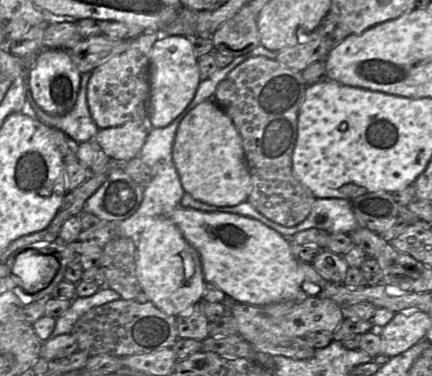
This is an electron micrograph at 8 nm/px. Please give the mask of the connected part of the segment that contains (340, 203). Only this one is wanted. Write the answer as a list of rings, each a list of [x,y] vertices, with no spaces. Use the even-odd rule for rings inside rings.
[[[185,192],[180,201],[180,206],[183,208],[194,209],[202,212],[232,213],[232,214],[237,214],[240,216],[252,218],[262,222],[269,228],[277,231],[278,233],[280,233],[285,237],[293,237],[293,235],[295,235],[296,233],[307,230],[309,228],[322,229],[328,232],[329,234],[331,233],[350,234],[359,227],[358,221],[355,217],[352,208],[352,200],[342,199],[342,198],[317,198],[313,203],[312,210],[308,215],[308,217],[303,222],[293,227],[286,227],[266,218],[248,202],[240,203],[237,206],[218,207],[218,206],[206,204],[204,202],[200,202],[199,200],[195,200],[190,194]]]

